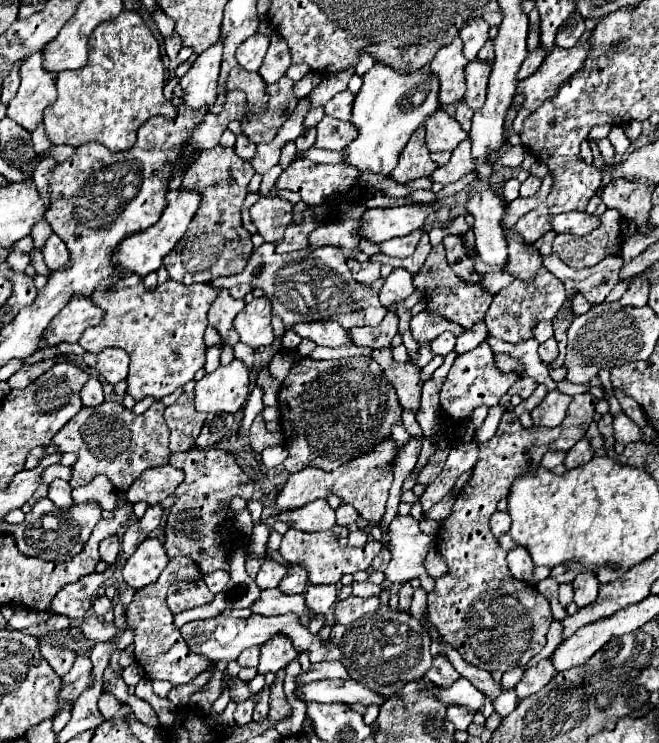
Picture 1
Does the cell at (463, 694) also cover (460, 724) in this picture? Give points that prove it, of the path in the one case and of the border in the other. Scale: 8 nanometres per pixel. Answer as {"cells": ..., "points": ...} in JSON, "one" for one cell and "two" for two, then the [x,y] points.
{"cells":"two","points":[[448,705],[460,704],[463,705],[465,708],[475,711],[476,713]]}

